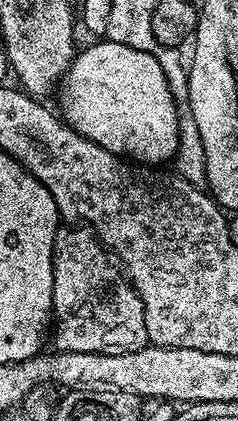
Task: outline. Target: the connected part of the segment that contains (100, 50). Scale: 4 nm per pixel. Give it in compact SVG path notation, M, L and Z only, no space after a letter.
M103 38L91 42L87 49L76 51L71 69L61 81L63 92L62 119L77 134L89 142L109 150L114 156L124 157L144 166L163 166L174 161L179 153L179 107L169 88L161 62L151 53L135 50L132 46Z

